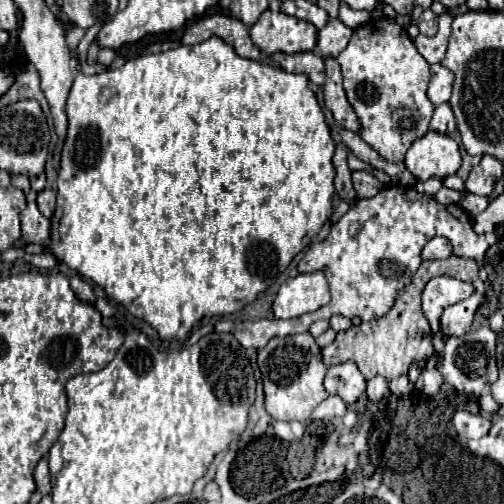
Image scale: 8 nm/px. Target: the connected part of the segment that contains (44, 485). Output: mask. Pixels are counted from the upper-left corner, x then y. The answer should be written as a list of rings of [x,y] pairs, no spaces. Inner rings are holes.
[[[44,456],[36,470],[34,470],[34,480],[36,480],[36,488],[42,492],[42,494],[50,494],[50,472],[48,472],[48,458]]]

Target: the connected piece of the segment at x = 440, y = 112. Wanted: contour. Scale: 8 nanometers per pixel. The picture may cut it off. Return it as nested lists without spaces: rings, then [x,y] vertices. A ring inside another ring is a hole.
[[[440,104],[434,110],[432,122],[430,122],[430,130],[434,132],[442,132],[442,134],[451,134],[456,130],[456,119],[450,104]]]

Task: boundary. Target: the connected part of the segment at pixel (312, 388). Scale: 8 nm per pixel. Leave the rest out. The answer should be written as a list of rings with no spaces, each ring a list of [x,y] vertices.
[[[310,332],[288,336],[288,338],[272,338],[258,352],[258,368],[262,372],[264,384],[264,404],[266,412],[276,420],[308,420],[312,410],[328,398],[328,392],[322,386],[326,366],[322,364],[320,348],[316,346]]]

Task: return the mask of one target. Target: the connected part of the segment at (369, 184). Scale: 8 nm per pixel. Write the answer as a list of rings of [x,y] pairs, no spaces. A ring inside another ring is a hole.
[[[366,170],[352,172],[352,182],[354,182],[354,190],[360,198],[372,198],[382,190],[380,180],[372,172],[366,172]]]

